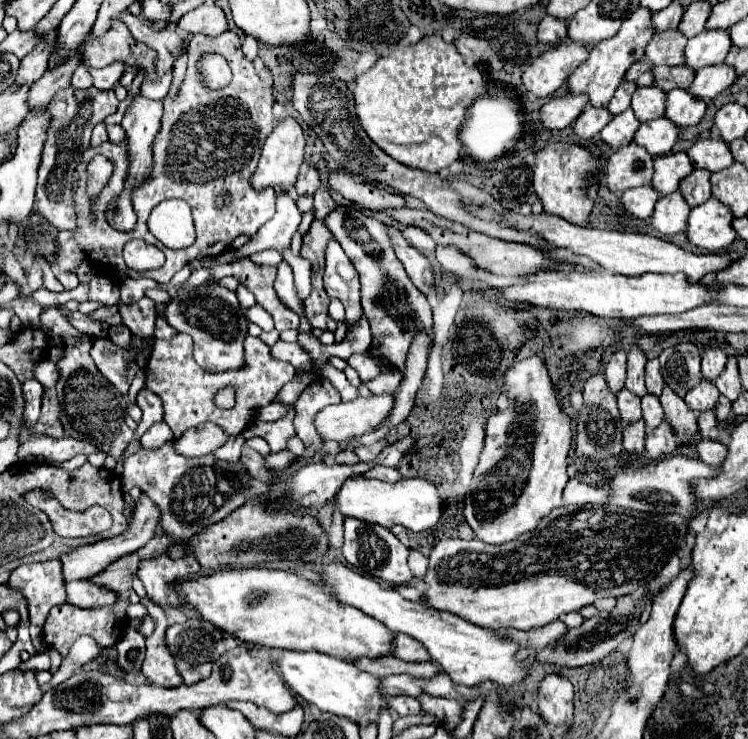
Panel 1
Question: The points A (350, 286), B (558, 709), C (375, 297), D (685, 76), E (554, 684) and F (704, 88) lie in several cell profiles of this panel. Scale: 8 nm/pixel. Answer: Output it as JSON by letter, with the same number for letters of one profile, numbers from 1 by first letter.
{"A":1,"B":2,"C":3,"D":4,"E":2,"F":5}

